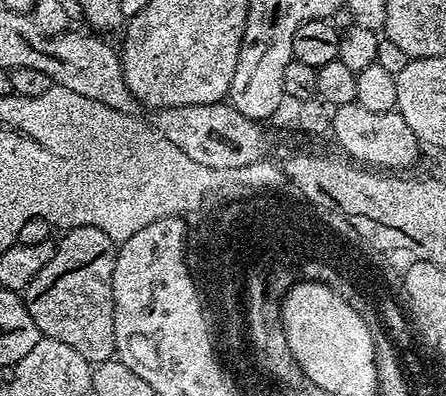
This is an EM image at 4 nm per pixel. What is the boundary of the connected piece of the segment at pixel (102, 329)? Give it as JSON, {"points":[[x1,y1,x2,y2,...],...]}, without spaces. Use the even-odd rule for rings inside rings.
{"points":[[72,274,65,276,60,284,50,283,42,296,31,300,31,308,41,325,42,333,50,340,62,340,73,345,90,361,114,359,119,323,116,320,118,308,113,300,113,286,93,286,85,284,83,280,77,282,77,278,81,276]]}

